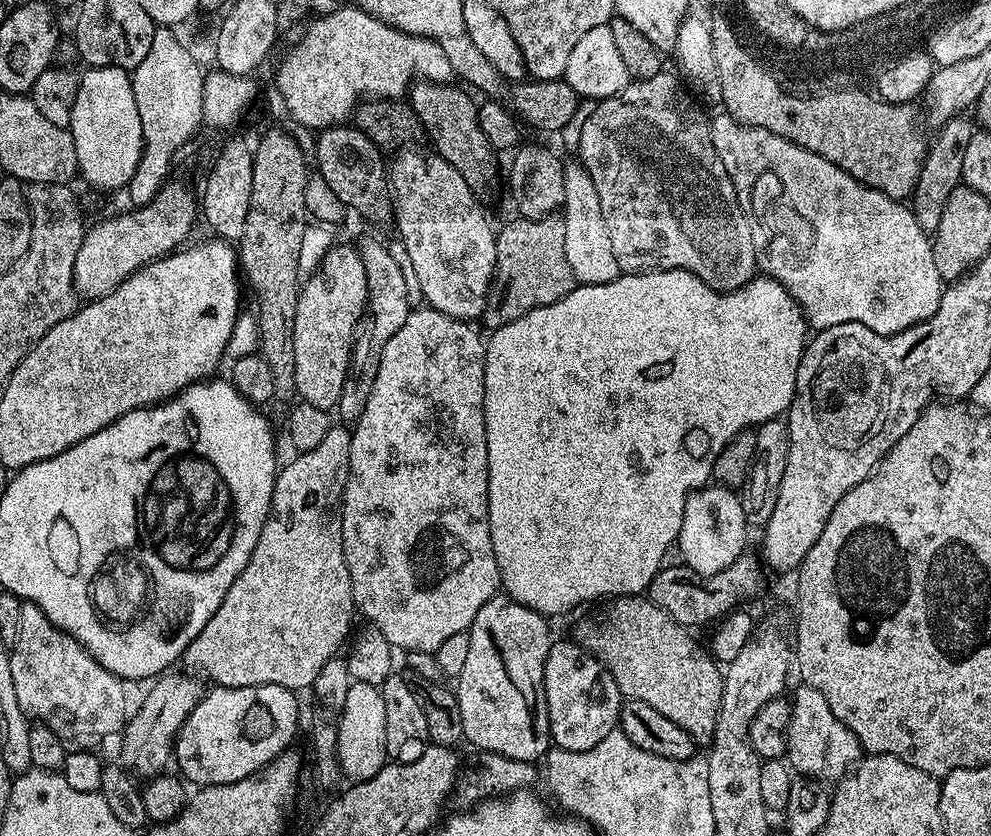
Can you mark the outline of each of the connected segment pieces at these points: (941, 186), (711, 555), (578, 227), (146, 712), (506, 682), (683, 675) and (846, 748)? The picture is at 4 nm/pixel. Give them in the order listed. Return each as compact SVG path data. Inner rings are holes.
M967 115L955 116L953 120L947 120L939 125L936 137L931 137L924 154L924 164L918 174L916 189L910 197L910 207L914 218L918 218L918 226L929 234L938 230L938 221L942 219L946 207L946 201L950 194L962 184L962 158L966 154L966 146L970 146L970 138L974 131L974 124Z
M705 486L693 492L686 502L686 510L682 514L682 530L678 546L682 550L682 558L687 567L695 570L697 576L713 576L718 570L726 570L739 556L745 555L744 539L750 532L750 526L742 514L740 496L731 488Z
M579 162L564 165L564 202L562 215L566 226L566 262L574 274L577 285L605 284L621 276L618 258L610 247L610 230L606 230L606 218L602 218L602 202L598 202L598 190L594 190L594 178Z
M164 674L151 685L152 689L144 696L136 717L129 719L122 729L119 763L129 773L137 777L151 778L163 773L174 752L174 741L184 720L194 710L194 706L204 697L206 688L195 675L172 676Z
M498 594L494 598L490 598L490 602L486 602L486 606L482 606L482 610L478 610L472 627L467 631L470 638L470 647L466 657L466 666L462 669L462 674L456 677L454 691L456 693L456 701L458 702L459 714L462 717L464 740L467 743L474 744L479 751L497 752L506 758L536 762L550 750L552 743L549 734L549 716L546 710L546 698L544 697L544 667L546 666L546 654L550 650L550 646L554 643L554 636L548 633L548 624L549 621L541 616L540 613L522 606L517 600L511 600L507 594Z
M647 595L618 596L607 601L601 616L593 620L580 620L576 624L575 643L585 648L591 656L595 656L614 678L621 697L646 702L646 706L654 706L658 714L666 714L670 722L682 726L686 734L695 740L697 745L704 746L711 741L718 714L722 706L724 693L724 677L721 665L711 655L703 654L689 629L679 624L666 610L659 608Z
M805 684L799 687L794 698L792 697L789 709L786 733L787 763L799 775L810 776L821 782L839 782L861 759L862 749L858 738L844 723L834 717L829 703L818 690Z

